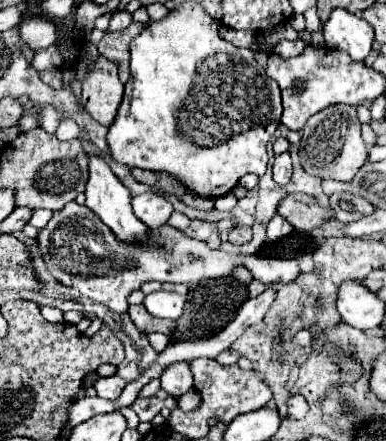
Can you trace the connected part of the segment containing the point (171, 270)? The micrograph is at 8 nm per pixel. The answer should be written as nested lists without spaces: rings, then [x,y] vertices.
[[[71,201],[53,215],[47,227],[41,229],[37,241],[49,271],[59,283],[67,287],[75,287],[85,297],[91,297],[93,301],[107,305],[115,313],[125,313],[129,307],[127,295],[151,279],[195,285],[201,279],[209,279],[209,277],[217,277],[217,279],[229,277],[233,269],[239,265],[247,267],[251,275],[265,285],[291,283],[299,275],[299,267],[295,259],[231,255],[221,249],[211,249],[203,241],[189,239],[183,231],[173,229],[171,225],[149,229],[147,235],[151,237],[147,245],[135,245],[135,241],[121,243],[111,233],[111,229],[107,229],[107,225],[99,221],[99,217],[91,209]]]

